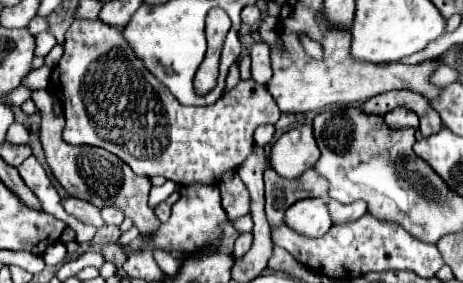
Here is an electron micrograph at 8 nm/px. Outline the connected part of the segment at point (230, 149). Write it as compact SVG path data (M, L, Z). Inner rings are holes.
M78 19L70 25L70 29L66 31L64 55L50 75L48 93L58 97L64 107L64 141L68 141L70 145L102 147L130 165L136 175L162 175L176 185L218 185L224 173L236 171L244 163L248 153L252 153L252 135L256 127L268 123L274 125L280 119L280 109L276 109L276 101L272 101L264 85L256 81L254 85L236 85L212 105L180 105L176 97L172 97L172 93L160 81L156 81L156 77L152 77L148 69L144 69L144 63L132 53L130 45L126 45L122 29L104 25L98 19Z

